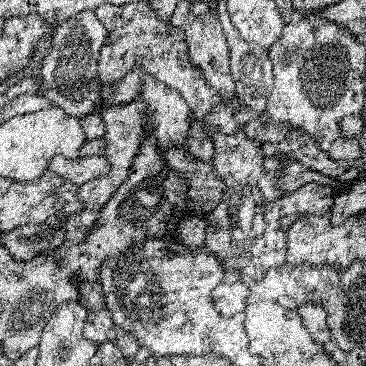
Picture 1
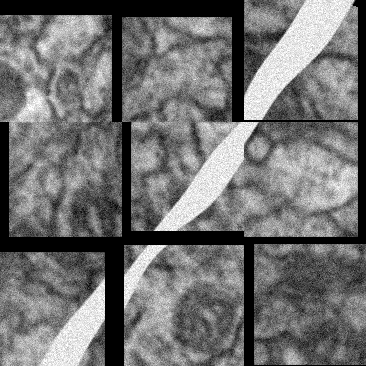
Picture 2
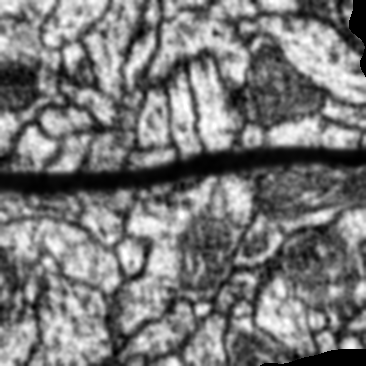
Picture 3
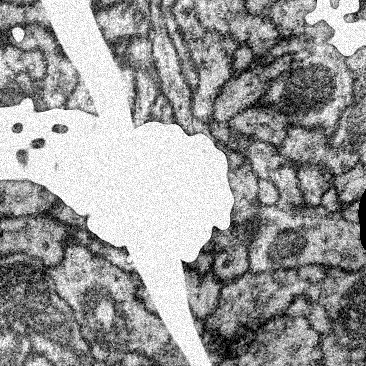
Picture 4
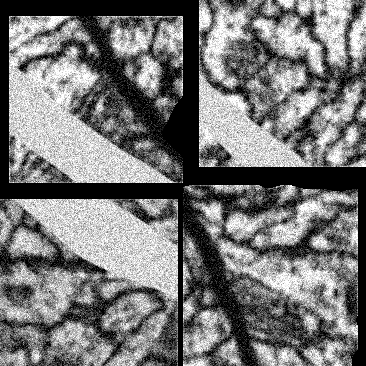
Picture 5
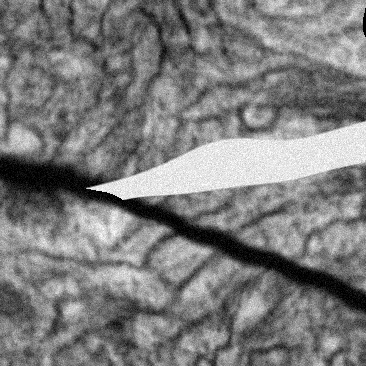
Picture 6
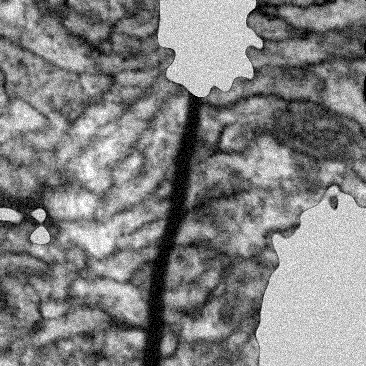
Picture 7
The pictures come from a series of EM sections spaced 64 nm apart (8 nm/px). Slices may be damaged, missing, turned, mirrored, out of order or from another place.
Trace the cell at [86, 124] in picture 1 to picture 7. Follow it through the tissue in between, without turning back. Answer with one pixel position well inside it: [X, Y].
[235, 137]

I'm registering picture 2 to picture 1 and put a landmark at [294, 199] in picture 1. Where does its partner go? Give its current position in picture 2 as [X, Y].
[39, 207]

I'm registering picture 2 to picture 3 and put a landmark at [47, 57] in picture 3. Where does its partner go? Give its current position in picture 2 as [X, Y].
[36, 63]

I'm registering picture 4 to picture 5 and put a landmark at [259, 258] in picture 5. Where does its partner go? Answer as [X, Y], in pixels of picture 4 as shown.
[4, 64]

